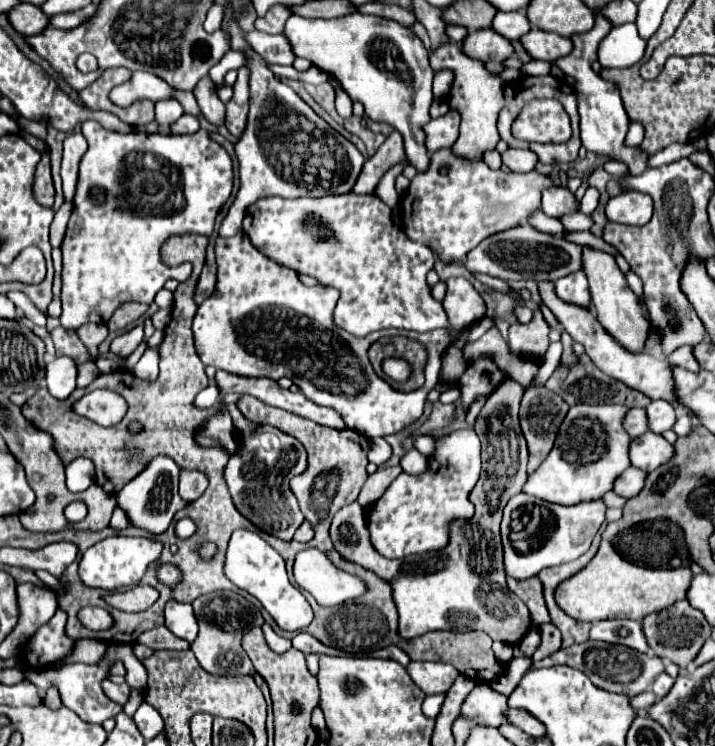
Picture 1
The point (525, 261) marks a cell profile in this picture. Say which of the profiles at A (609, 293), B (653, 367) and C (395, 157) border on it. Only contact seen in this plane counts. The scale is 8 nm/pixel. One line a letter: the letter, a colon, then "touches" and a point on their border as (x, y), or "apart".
A: touches (582, 258)
B: touches (546, 281)
C: apart

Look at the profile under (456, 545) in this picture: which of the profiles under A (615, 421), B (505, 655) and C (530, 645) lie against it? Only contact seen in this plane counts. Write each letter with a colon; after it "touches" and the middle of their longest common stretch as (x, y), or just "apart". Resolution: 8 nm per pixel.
A: touches (525, 481)
B: touches (504, 642)
C: touches (523, 636)

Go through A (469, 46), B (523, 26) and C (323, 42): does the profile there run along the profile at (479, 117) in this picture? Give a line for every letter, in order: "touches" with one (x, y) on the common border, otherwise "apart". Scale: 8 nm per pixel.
A: touches (470, 56)
B: apart
C: touches (430, 63)

